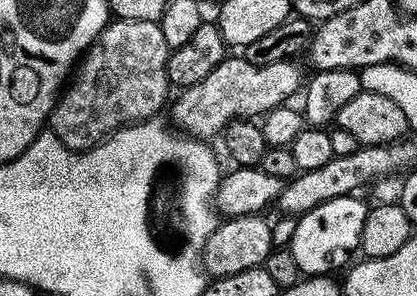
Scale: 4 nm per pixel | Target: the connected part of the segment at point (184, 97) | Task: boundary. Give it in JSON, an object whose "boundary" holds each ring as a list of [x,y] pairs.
{"boundary":[[[226,57],[219,65],[215,65],[215,69],[211,69],[211,73],[207,73],[207,77],[203,77],[203,81],[195,81],[195,85],[184,88],[178,94],[181,96],[177,100],[172,100],[172,122],[194,139],[212,140],[212,135],[220,136],[234,121],[249,121],[288,104],[292,100],[289,98],[296,91],[298,94],[303,87],[299,64],[290,61],[279,65],[251,65],[251,61],[244,57]]]}

